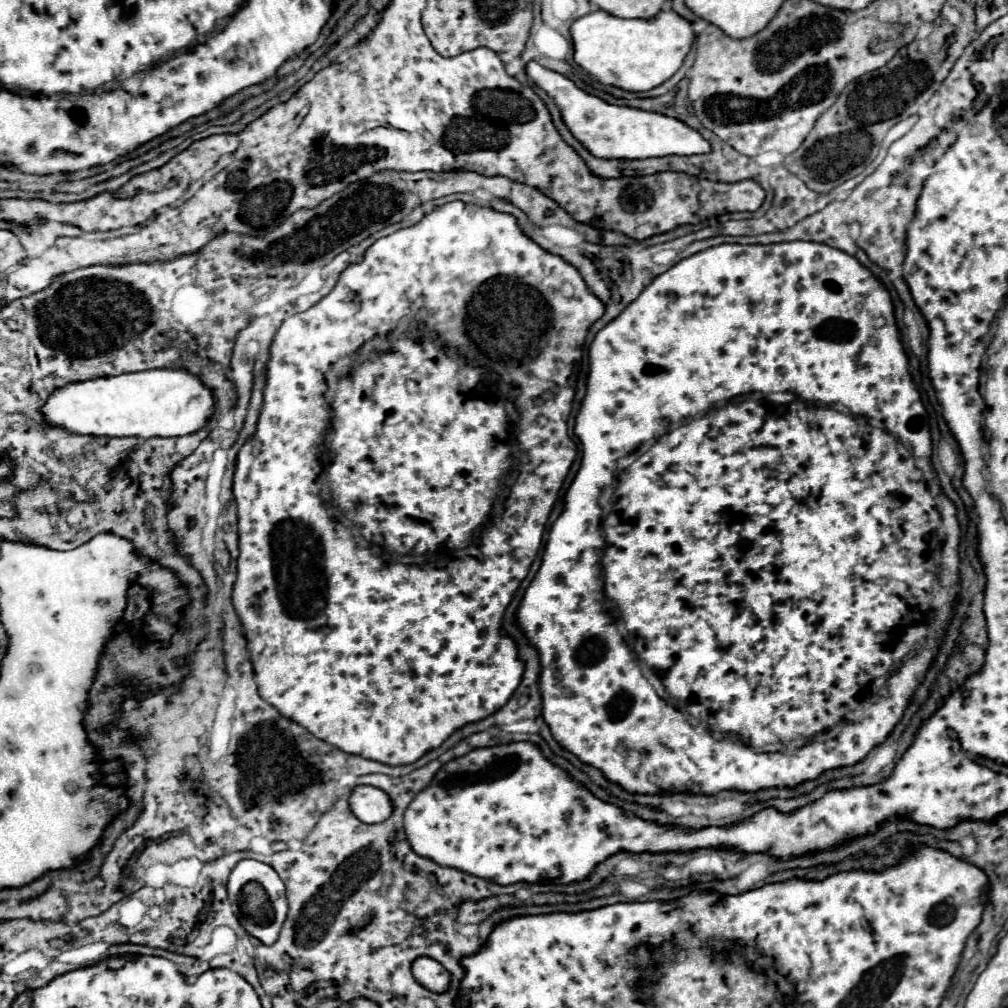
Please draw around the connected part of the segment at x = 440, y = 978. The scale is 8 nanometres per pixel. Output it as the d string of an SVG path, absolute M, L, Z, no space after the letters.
M416 958L412 964L412 974L430 992L446 992L446 988L450 988L450 972L446 972L446 968L432 958Z

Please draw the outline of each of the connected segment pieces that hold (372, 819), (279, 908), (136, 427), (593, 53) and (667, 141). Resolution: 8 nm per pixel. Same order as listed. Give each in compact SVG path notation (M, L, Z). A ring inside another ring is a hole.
M356 786L350 796L350 810L366 824L380 824L394 812L394 808L390 808L390 796L374 786Z
M256 860L238 862L228 878L228 900L232 904L232 912L250 936L258 938L266 946L272 946L278 940L280 928L288 914L288 902L284 882L268 864Z
M162 368L68 384L48 398L42 412L52 426L62 426L74 434L154 438L198 432L214 414L214 406L216 394L200 376L186 368Z
M596 10L574 20L570 34L574 42L574 62L596 82L628 92L646 92L670 80L694 42L690 22L674 10L662 10L650 20L624 20Z
M538 62L526 64L528 78L540 86L560 108L562 120L572 132L572 136L592 154L606 160L644 160L654 156L694 156L694 154L708 154L710 144L690 126L676 118L668 118L656 112L636 110L628 106L612 106L604 100L586 94L580 90L572 80L566 76L546 70Z

